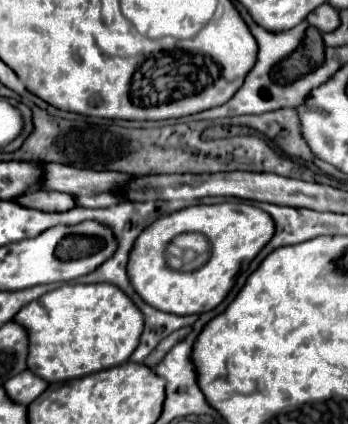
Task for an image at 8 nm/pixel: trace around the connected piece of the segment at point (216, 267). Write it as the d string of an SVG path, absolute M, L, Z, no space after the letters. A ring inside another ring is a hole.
M224 202L212 206L198 204L182 208L174 214L158 218L136 238L126 266L130 274L130 284L146 304L162 312L170 314L208 312L226 298L226 294L236 282L240 268L248 264L262 250L262 246L272 238L272 234L274 234L272 218L264 210L258 210L256 206L244 202L234 202L234 204ZM182 232L200 232L210 242L214 242L212 256L204 264L204 268L198 268L194 272L174 272L166 266L164 260L166 244Z

